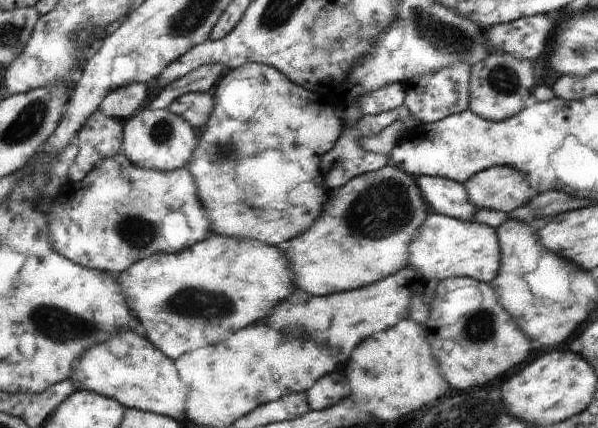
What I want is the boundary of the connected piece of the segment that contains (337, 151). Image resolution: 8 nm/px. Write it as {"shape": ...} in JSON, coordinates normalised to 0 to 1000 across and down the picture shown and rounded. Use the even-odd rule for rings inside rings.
{"shape":[[[664,257],[640,262],[630,269],[607,271],[597,287],[590,292],[577,290],[570,304],[567,325],[562,325],[560,339],[540,362],[537,374],[537,404],[543,414],[543,435],[554,444],[555,439],[570,439],[584,421],[590,421],[599,409],[609,404],[630,402],[632,395],[645,390],[654,381],[651,367],[635,357],[624,357],[605,336],[604,325],[610,320],[624,320],[630,311],[639,311],[644,299],[656,299],[656,292],[666,283],[667,264]]]}

